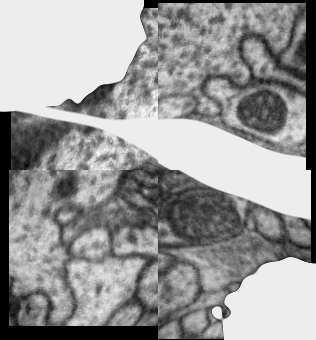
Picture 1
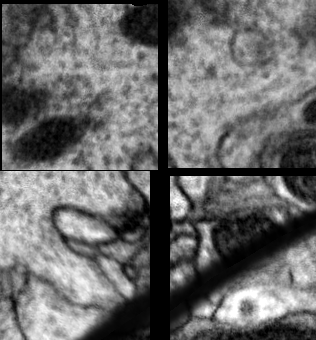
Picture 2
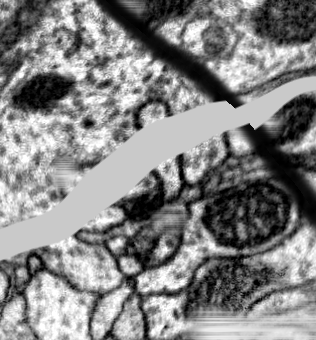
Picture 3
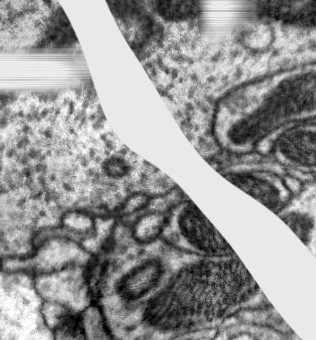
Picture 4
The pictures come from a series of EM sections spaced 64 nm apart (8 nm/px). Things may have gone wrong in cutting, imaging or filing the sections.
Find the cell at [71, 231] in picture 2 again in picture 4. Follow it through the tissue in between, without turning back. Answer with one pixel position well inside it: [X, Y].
[81, 222]

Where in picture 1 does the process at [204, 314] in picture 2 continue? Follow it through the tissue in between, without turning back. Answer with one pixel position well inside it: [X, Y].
[194, 322]

